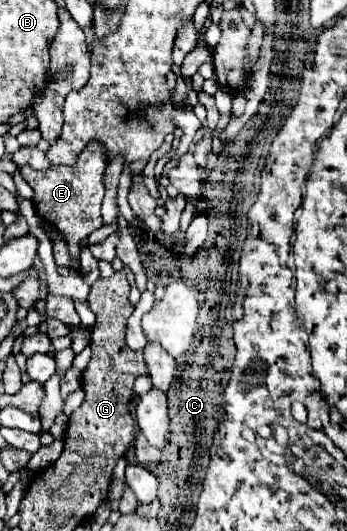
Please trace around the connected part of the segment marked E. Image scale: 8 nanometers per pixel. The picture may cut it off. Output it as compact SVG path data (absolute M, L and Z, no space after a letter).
M90 143L78 157L74 167L52 165L46 173L32 171L30 167L22 167L22 177L34 189L34 207L36 213L58 229L68 243L68 251L72 259L80 259L80 241L86 239L94 229L104 225L102 221L102 199L104 199L104 169L106 169L106 153L100 143Z

